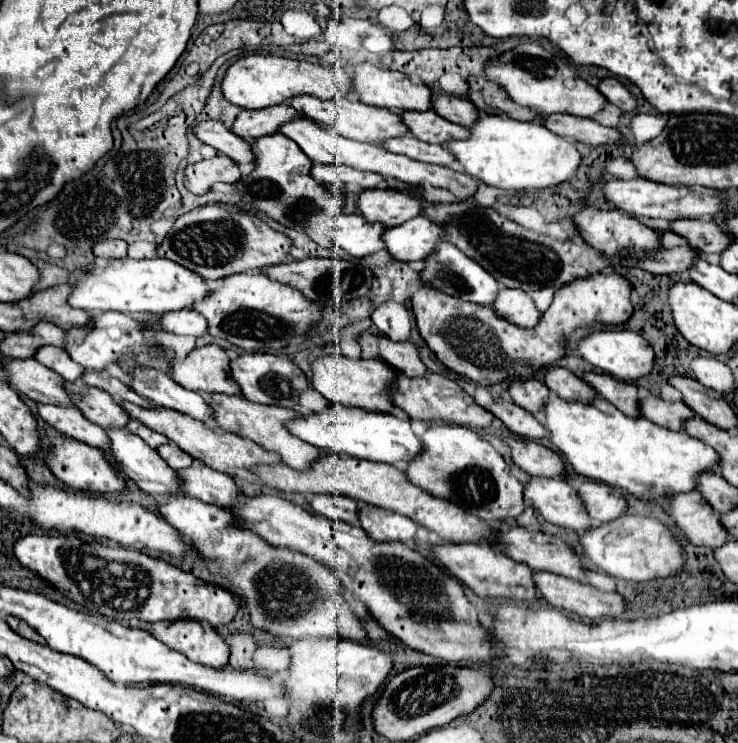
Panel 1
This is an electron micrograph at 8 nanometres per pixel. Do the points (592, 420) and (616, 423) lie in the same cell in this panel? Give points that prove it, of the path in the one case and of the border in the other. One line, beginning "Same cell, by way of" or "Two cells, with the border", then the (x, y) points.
Same cell, by way of (604, 422)

